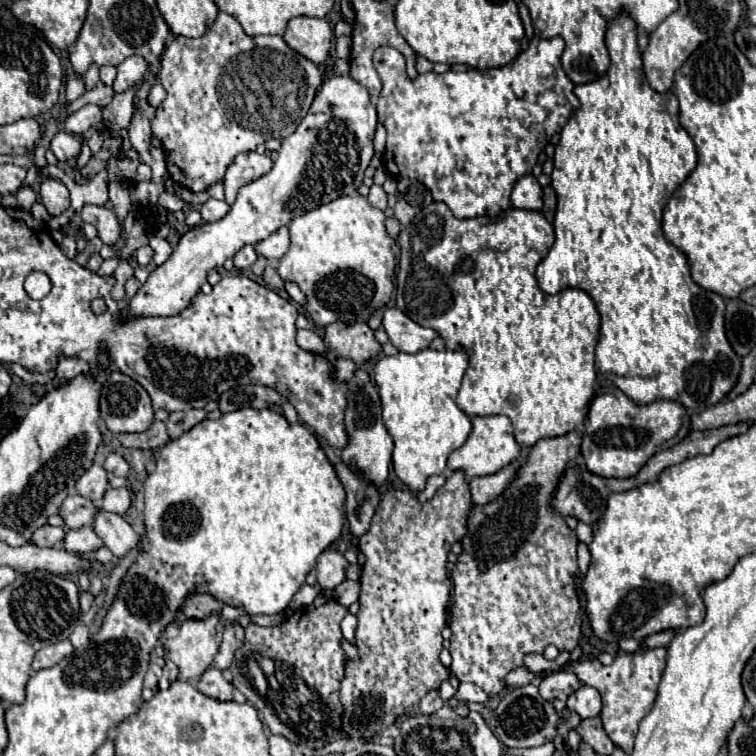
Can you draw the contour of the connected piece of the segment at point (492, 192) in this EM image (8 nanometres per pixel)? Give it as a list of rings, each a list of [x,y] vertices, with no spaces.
[[[561,36],[555,38],[533,38],[527,46],[527,50],[523,50],[515,62],[503,66],[503,68],[491,68],[491,70],[449,70],[443,74],[435,74],[435,72],[427,72],[427,74],[419,74],[415,80],[409,80],[405,74],[405,58],[391,46],[383,46],[377,48],[373,54],[373,64],[375,70],[379,72],[381,80],[383,80],[383,90],[377,102],[377,116],[379,122],[385,124],[387,128],[387,148],[383,154],[383,164],[387,168],[387,172],[393,178],[411,178],[411,180],[419,180],[423,182],[431,194],[435,202],[445,202],[455,218],[475,218],[475,216],[499,216],[499,212],[505,212],[507,208],[511,208],[511,188],[515,186],[515,180],[519,180],[519,176],[527,176],[527,172],[533,170],[533,166],[537,164],[541,152],[545,150],[545,146],[549,144],[549,140],[561,132],[563,124],[567,124],[567,120],[579,110],[579,100],[573,94],[573,84],[571,80],[565,76],[563,68],[561,68],[561,54],[565,48],[565,40]]]

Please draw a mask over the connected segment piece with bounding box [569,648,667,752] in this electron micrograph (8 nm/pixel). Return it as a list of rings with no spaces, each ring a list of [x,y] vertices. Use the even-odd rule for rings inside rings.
[[[649,648],[649,650],[637,650],[633,654],[623,652],[613,660],[611,666],[603,666],[599,660],[581,660],[569,666],[569,670],[577,674],[577,678],[583,684],[599,690],[603,698],[603,710],[599,714],[603,728],[607,736],[627,752],[633,750],[633,740],[641,718],[651,710],[655,702],[659,680],[665,670],[665,658],[667,658],[665,648]]]

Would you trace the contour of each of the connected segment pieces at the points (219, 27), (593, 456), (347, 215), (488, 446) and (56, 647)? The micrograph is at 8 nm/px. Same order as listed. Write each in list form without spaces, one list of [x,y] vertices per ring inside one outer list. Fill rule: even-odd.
[[[219,12],[215,24],[207,28],[205,36],[201,36],[201,38],[181,38],[181,36],[177,36],[177,38],[165,48],[165,52],[163,52],[163,56],[161,56],[159,82],[161,82],[163,88],[167,90],[167,98],[161,102],[161,106],[157,108],[157,116],[155,116],[155,120],[151,122],[153,136],[161,140],[163,148],[165,148],[165,152],[167,152],[167,170],[171,172],[171,178],[173,178],[175,182],[183,184],[185,188],[189,188],[189,190],[193,190],[193,192],[199,192],[199,190],[207,190],[213,182],[221,182],[223,176],[225,176],[225,170],[229,168],[231,160],[235,160],[235,156],[237,156],[239,152],[251,152],[251,150],[255,150],[259,144],[263,144],[263,142],[269,140],[269,138],[279,138],[279,140],[283,140],[285,136],[293,134],[295,128],[299,126],[299,122],[303,120],[303,116],[307,114],[307,110],[309,110],[309,106],[311,106],[311,102],[313,102],[313,98],[315,98],[315,94],[317,94],[317,88],[319,88],[321,82],[323,82],[323,74],[321,74],[321,70],[319,70],[311,60],[307,60],[305,56],[297,54],[281,36],[247,36],[247,34],[243,32],[241,24],[239,24],[233,16]]]
[[[609,386],[599,390],[591,402],[589,416],[583,428],[581,454],[587,468],[603,478],[629,478],[643,468],[643,464],[659,450],[667,448],[669,440],[677,436],[685,420],[685,408],[677,402],[659,400],[649,406],[637,406],[619,388]]]
[[[361,194],[341,196],[329,204],[323,204],[303,216],[297,216],[289,224],[291,246],[279,260],[279,276],[295,282],[307,296],[303,308],[317,328],[327,328],[333,322],[367,322],[373,312],[383,308],[393,294],[395,280],[395,240],[385,232],[385,214],[373,208]]]
[[[473,416],[471,424],[473,424],[473,430],[467,442],[459,450],[455,450],[447,460],[447,468],[451,472],[461,470],[467,478],[489,476],[509,466],[519,456],[521,446],[513,438],[513,426],[507,416]]]
[[[63,640],[63,642],[51,644],[51,646],[47,646],[47,648],[41,648],[41,650],[35,654],[33,670],[51,668],[51,666],[55,666],[57,662],[61,662],[65,656],[69,656],[71,652],[73,652],[73,646],[71,646],[69,640]]]

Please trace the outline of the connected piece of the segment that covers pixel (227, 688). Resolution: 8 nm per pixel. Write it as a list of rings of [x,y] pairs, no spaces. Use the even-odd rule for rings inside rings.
[[[209,668],[201,676],[201,680],[197,682],[197,690],[203,692],[205,696],[211,696],[211,698],[219,700],[219,702],[233,700],[233,686],[231,686],[231,682],[227,682],[223,678],[223,672],[219,672],[215,668]]]

